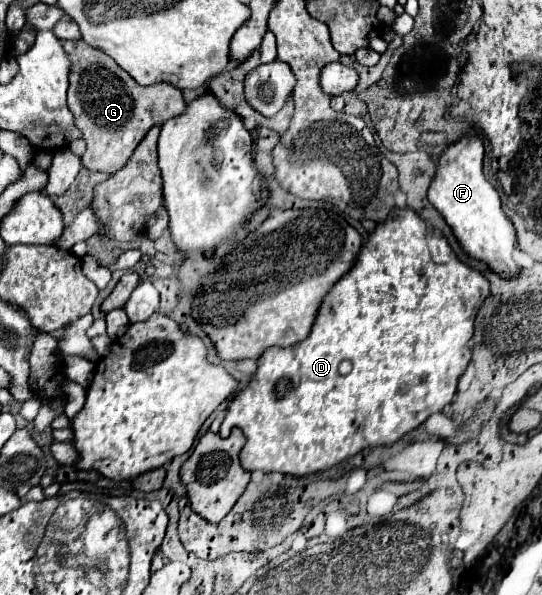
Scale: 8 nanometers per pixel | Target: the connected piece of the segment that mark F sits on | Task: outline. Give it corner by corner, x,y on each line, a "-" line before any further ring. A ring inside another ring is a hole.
467,133
461,135
453,145
447,145
437,161
437,171
433,175
433,183
429,185
429,201
433,203
433,207
445,217
447,225
453,229
453,233
457,235
461,247
475,259
487,261
487,265
499,273
499,275
507,275
507,277
515,277
519,273
519,267
513,261
513,251
515,251
515,229
511,225
511,221
505,217
503,209
501,209
501,199
499,193
495,191
495,187
485,179
483,175
483,143
475,133

